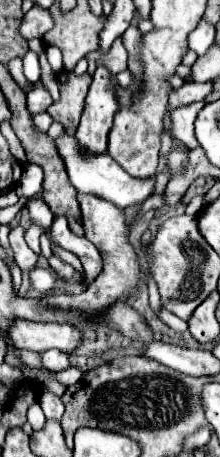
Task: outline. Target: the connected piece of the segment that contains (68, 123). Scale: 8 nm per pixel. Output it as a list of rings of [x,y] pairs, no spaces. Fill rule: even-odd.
[[[59,72],[57,74],[57,84],[61,90],[61,100],[49,106],[49,114],[53,116],[53,120],[61,122],[65,128],[69,128],[71,132],[75,132],[83,106],[85,106],[85,96],[91,84],[91,74],[73,74],[73,72]]]

